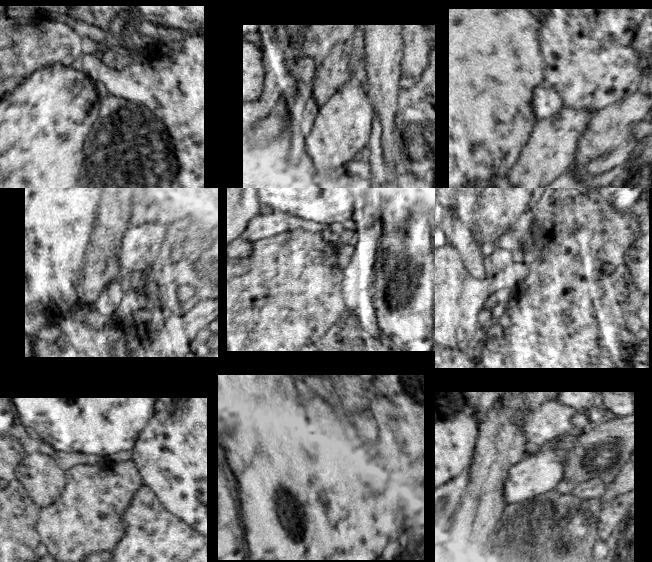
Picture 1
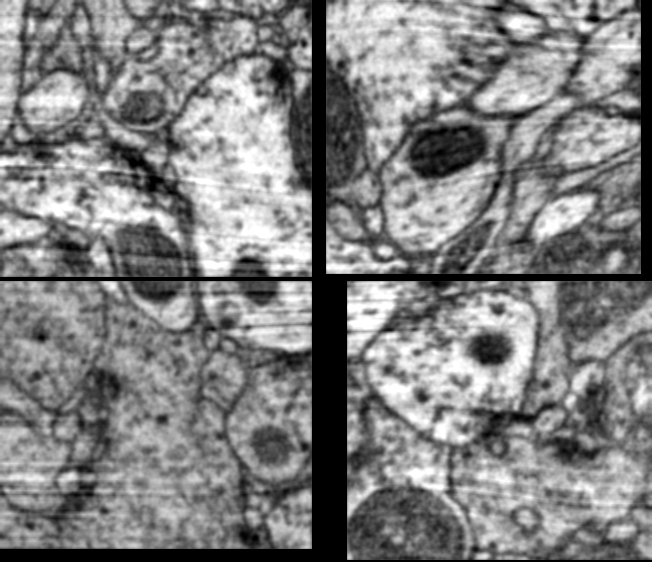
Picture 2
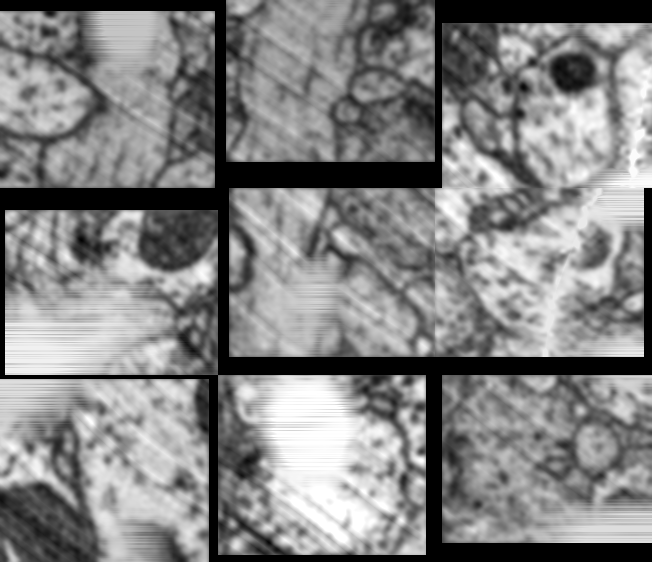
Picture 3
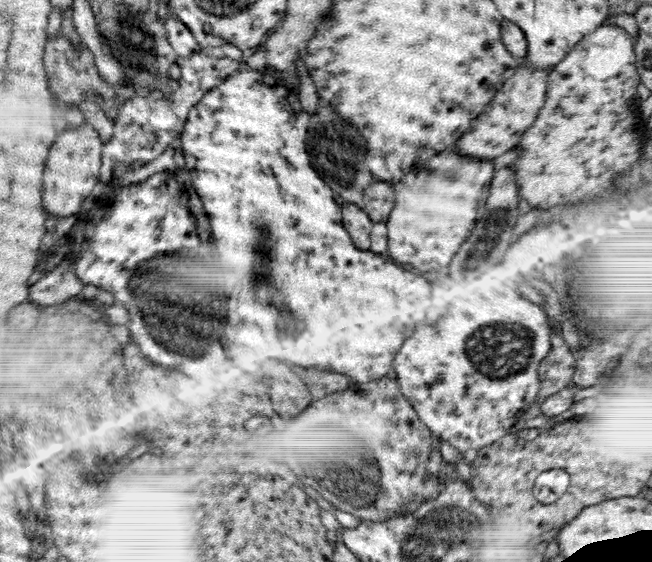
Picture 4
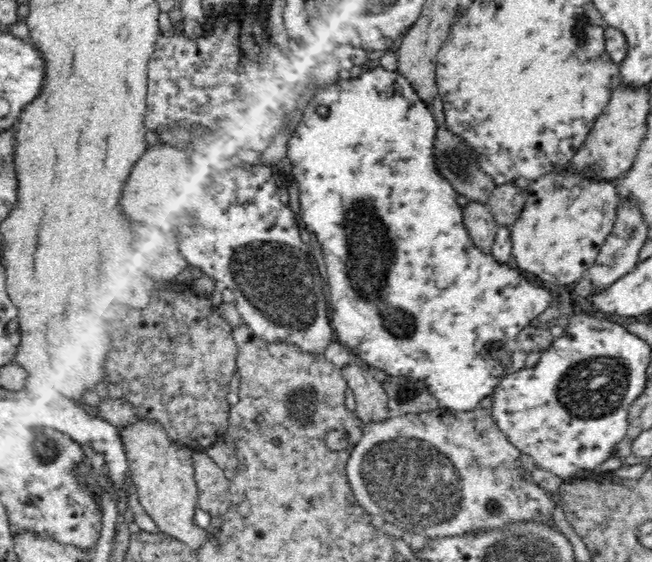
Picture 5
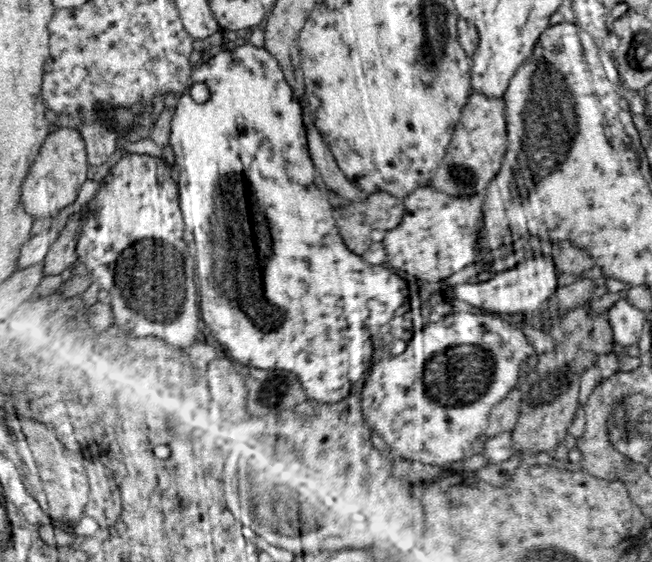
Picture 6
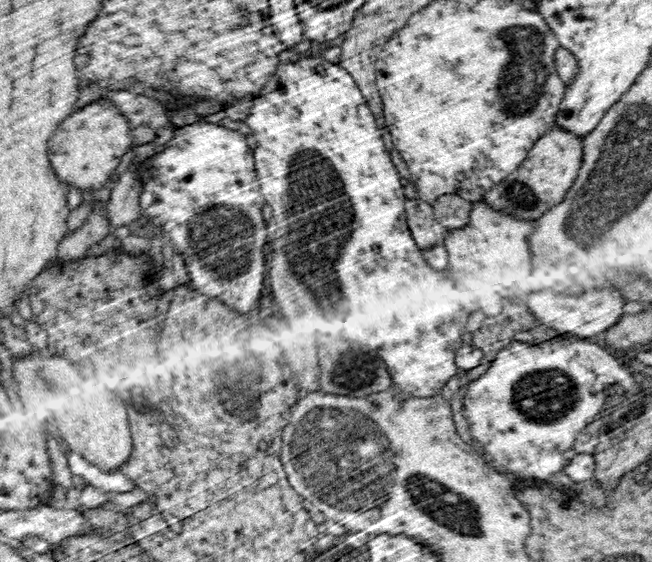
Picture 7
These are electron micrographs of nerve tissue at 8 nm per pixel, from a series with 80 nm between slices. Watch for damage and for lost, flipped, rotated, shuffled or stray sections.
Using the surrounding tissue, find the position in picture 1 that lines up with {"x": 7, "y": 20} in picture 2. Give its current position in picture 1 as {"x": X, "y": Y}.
{"x": 291, "y": 59}

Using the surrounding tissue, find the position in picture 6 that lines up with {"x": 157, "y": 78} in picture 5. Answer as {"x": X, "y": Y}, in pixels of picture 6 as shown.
{"x": 55, "y": 47}

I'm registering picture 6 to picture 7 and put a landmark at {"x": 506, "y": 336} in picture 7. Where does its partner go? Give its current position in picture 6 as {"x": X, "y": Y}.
{"x": 424, "y": 323}

